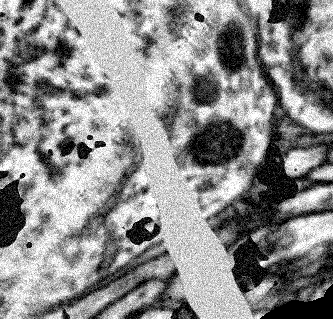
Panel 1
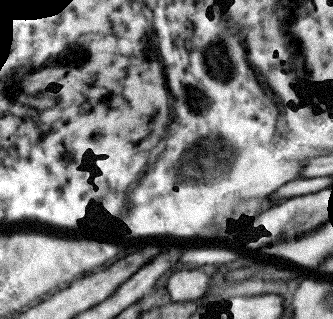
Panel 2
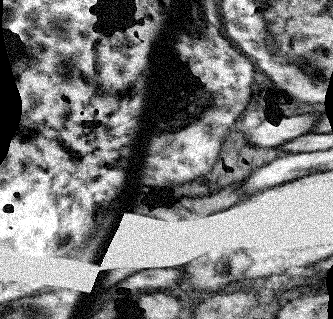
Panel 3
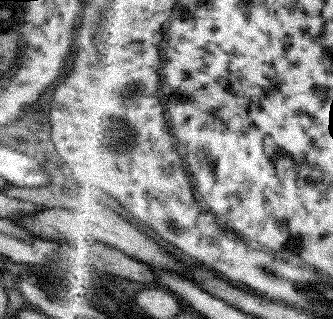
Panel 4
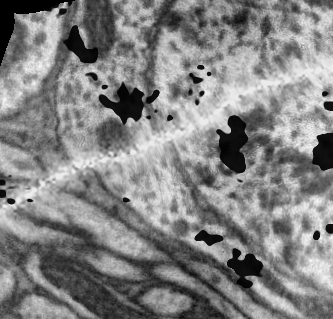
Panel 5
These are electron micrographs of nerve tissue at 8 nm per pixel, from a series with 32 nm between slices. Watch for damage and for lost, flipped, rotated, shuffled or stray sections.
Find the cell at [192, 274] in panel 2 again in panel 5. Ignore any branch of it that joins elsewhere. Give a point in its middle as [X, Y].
[165, 300]

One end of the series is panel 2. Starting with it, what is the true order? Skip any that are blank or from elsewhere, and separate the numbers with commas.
2, 1, 3, 4, 5

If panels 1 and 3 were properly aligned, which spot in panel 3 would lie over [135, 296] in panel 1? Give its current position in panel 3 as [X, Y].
[140, 276]

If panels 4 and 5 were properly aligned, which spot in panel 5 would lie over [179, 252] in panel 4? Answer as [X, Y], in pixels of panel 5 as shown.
[189, 250]

